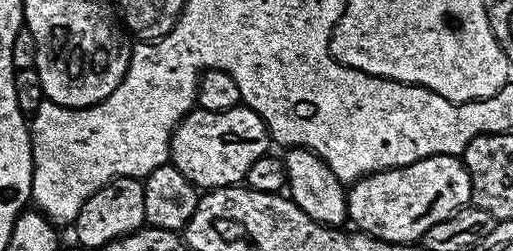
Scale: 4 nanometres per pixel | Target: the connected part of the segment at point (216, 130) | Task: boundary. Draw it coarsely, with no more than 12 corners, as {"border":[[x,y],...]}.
{"border":[[198,107],[170,164],[203,191],[246,182],[273,142],[257,111]]}

